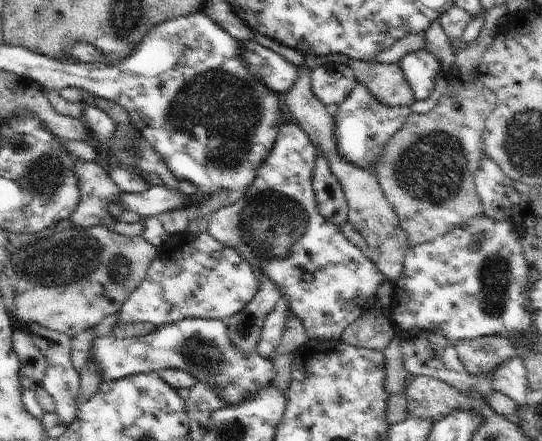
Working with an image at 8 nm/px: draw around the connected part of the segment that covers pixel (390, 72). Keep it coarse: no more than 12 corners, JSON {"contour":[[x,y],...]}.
{"contour":[[350,58],[358,84],[382,105],[415,102],[398,63]]}

